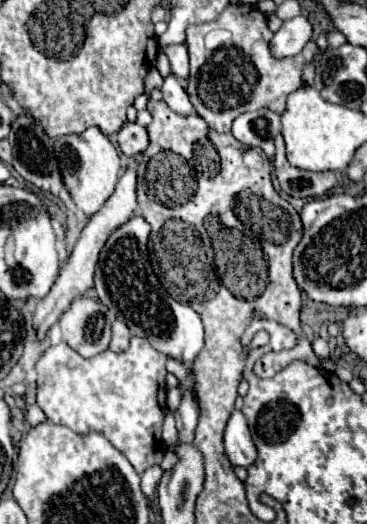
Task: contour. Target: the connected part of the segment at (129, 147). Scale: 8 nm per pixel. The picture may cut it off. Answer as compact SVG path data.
M126 122L117 133L117 143L127 157L135 157L147 149L147 131L136 122Z

